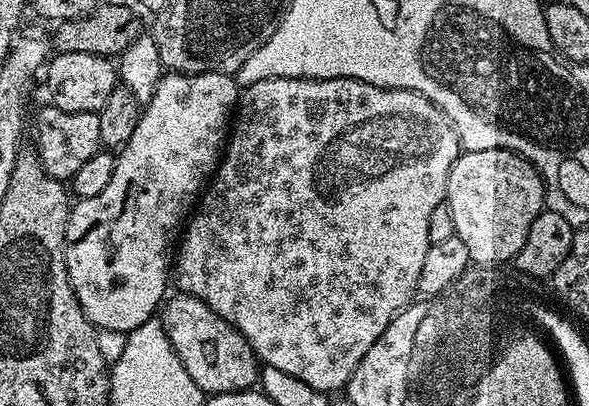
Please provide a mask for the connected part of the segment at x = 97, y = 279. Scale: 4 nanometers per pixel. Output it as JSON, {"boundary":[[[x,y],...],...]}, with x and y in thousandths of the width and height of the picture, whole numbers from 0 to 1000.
{"boundary":[[[280,180],[273,190],[261,236],[243,264],[234,296],[234,315],[228,315],[228,335],[221,335],[221,345],[212,360],[202,362],[197,379],[194,433],[187,433],[187,453],[180,453],[180,463],[173,463],[173,473],[166,473],[166,483],[138,488],[121,510],[112,581],[109,584],[112,670],[119,680],[119,700],[126,709],[126,729],[132,729],[132,749],[139,759],[139,768],[154,788],[165,813],[207,813],[216,818],[253,791],[273,761],[282,734],[278,712],[284,709],[285,695],[289,704],[289,667],[295,655],[295,618],[301,613],[302,589],[307,584],[343,470],[355,456],[360,431],[367,426],[367,414],[374,404],[377,372],[382,367],[384,342],[390,330],[390,303],[396,298],[397,264],[402,251],[404,214],[396,185]]]}

